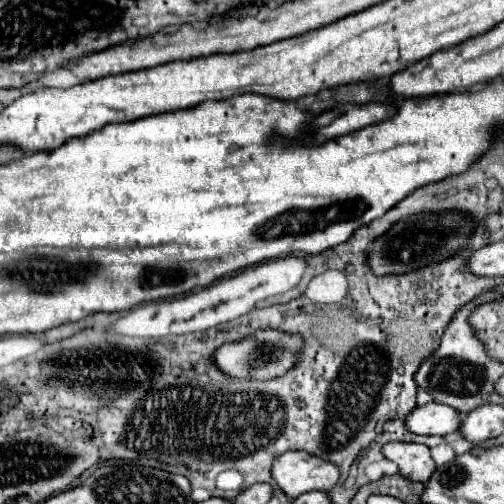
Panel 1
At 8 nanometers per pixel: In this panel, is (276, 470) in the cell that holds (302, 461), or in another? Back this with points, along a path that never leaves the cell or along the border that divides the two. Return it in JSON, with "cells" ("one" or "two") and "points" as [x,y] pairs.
{"cells":"one","points":[[292,473]]}

